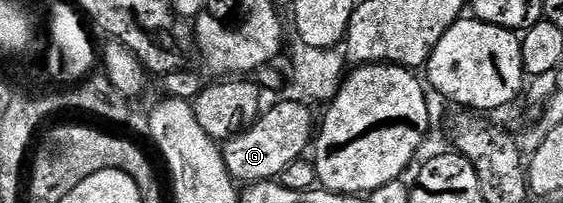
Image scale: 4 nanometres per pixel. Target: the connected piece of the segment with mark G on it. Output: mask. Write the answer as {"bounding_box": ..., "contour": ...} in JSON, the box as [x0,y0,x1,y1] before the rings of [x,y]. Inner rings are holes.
{"bounding_box":[222,101,317,184],"contour":[[[306,101],[279,102],[262,111],[250,127],[222,143],[225,168],[239,184],[270,182],[278,179],[287,166],[302,159],[317,134],[317,118],[311,115],[312,107]]]}

